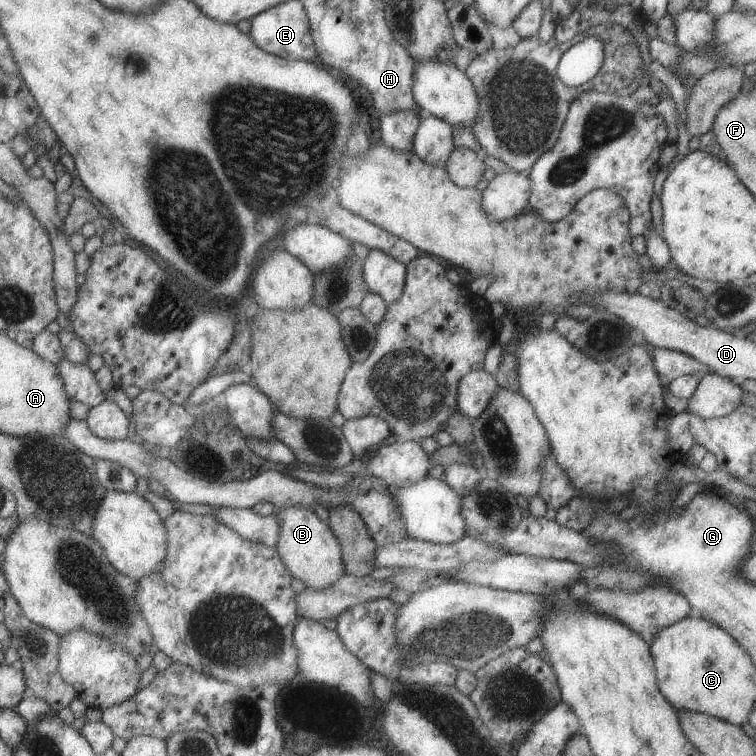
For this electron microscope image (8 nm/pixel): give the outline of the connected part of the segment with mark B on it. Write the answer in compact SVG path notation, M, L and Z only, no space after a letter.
M285 506L275 510L279 520L279 536L275 544L287 572L313 590L327 590L341 578L345 570L341 548L328 524L321 522L314 511L302 506Z

